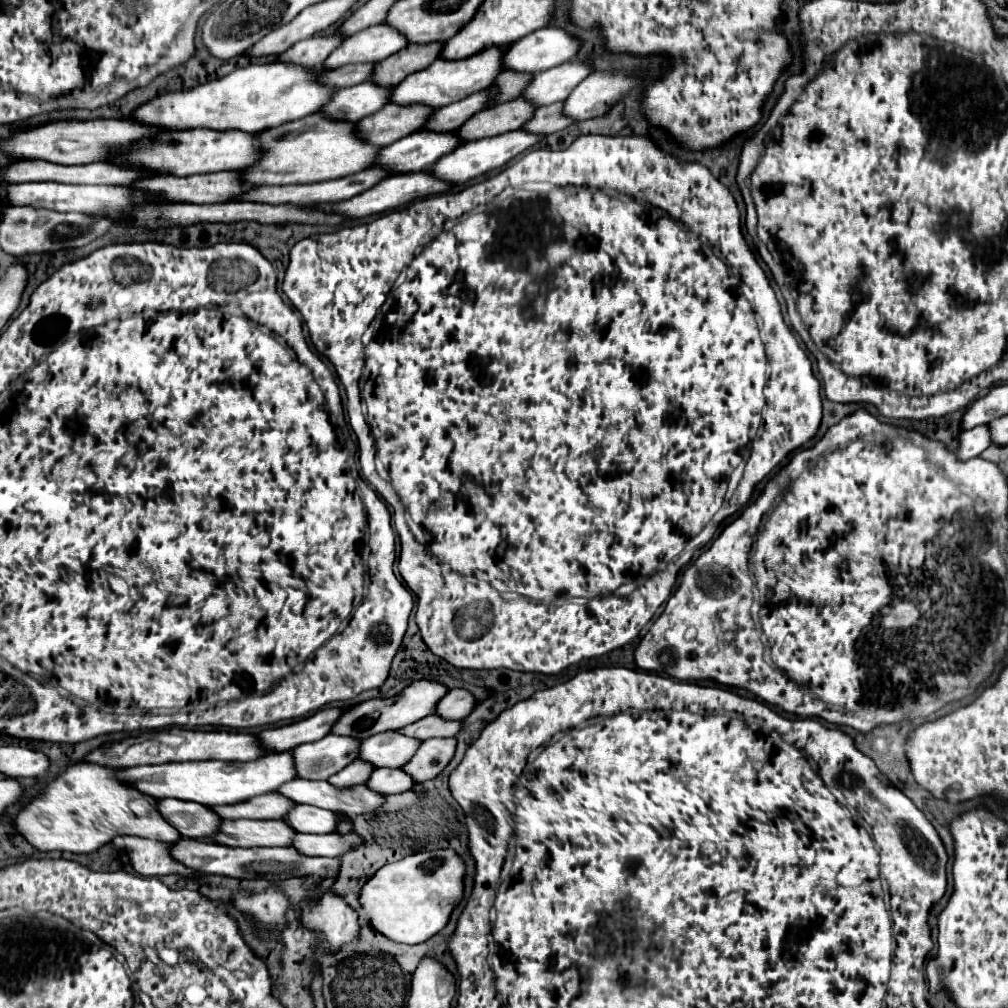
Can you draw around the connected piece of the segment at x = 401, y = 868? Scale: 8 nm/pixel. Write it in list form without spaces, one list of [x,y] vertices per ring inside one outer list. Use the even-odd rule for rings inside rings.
[[[433,850],[433,852],[411,854],[401,862],[393,862],[377,870],[377,874],[373,874],[373,878],[369,878],[369,882],[365,882],[365,886],[361,888],[359,906],[365,912],[375,932],[385,934],[393,942],[421,944],[429,940],[433,934],[437,934],[449,922],[453,908],[463,898],[463,872],[465,872],[463,860],[453,850]]]

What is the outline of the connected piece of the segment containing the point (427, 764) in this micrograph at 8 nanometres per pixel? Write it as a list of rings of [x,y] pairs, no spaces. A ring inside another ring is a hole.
[[[433,738],[425,740],[413,758],[401,766],[407,774],[411,774],[415,784],[433,780],[453,758],[455,754],[455,738]]]

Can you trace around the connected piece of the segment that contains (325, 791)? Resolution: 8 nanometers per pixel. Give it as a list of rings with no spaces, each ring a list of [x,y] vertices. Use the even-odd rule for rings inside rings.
[[[301,778],[293,782],[285,782],[285,786],[281,786],[281,790],[277,792],[289,798],[293,804],[311,804],[325,810],[341,810],[349,816],[373,812],[385,800],[385,796],[375,794],[365,784],[353,786],[349,790],[341,790],[331,786],[327,780],[315,782]]]

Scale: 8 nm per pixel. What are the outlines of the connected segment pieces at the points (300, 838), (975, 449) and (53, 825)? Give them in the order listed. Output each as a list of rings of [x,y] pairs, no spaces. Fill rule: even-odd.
[[[335,832],[329,834],[295,834],[291,848],[299,850],[305,856],[343,856],[353,846],[359,846],[361,838],[351,832],[347,836],[339,836]]]
[[[977,426],[959,434],[959,448],[955,450],[957,460],[971,460],[991,446],[991,434],[987,426]]]
[[[75,764],[51,780],[17,816],[15,832],[35,850],[91,854],[115,836],[137,836],[155,842],[177,842],[181,838],[155,810],[155,800],[115,780],[115,770],[97,764]]]

